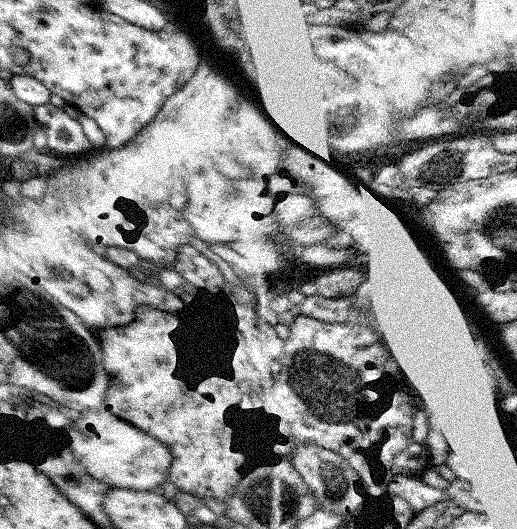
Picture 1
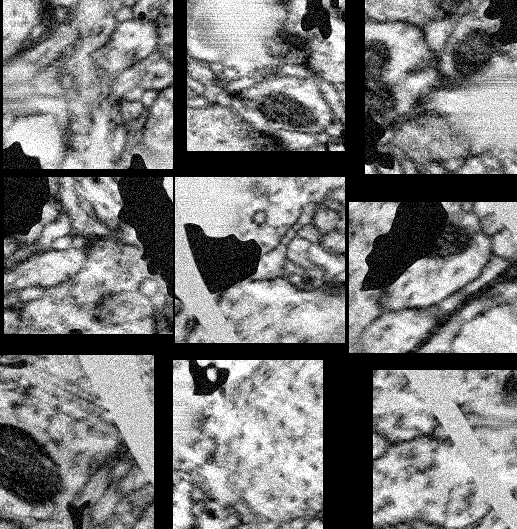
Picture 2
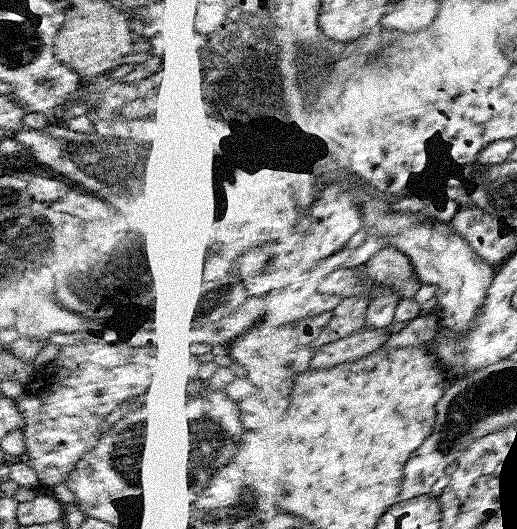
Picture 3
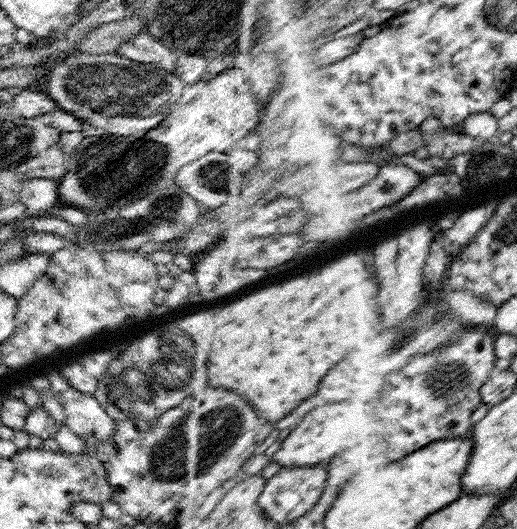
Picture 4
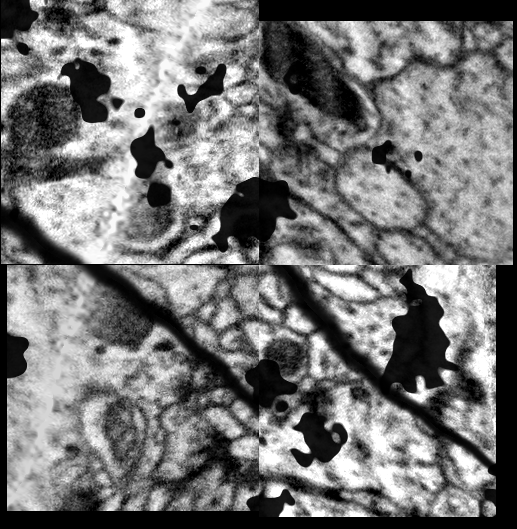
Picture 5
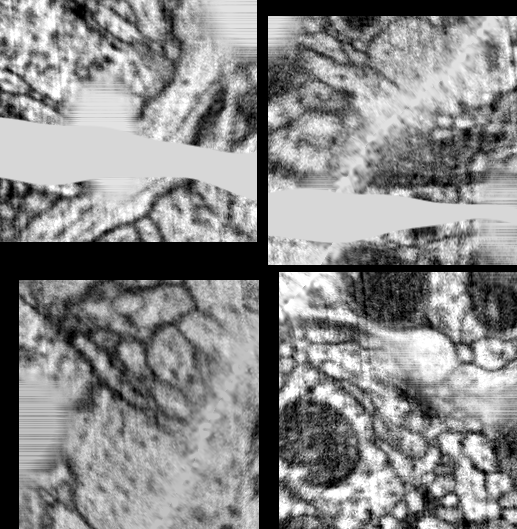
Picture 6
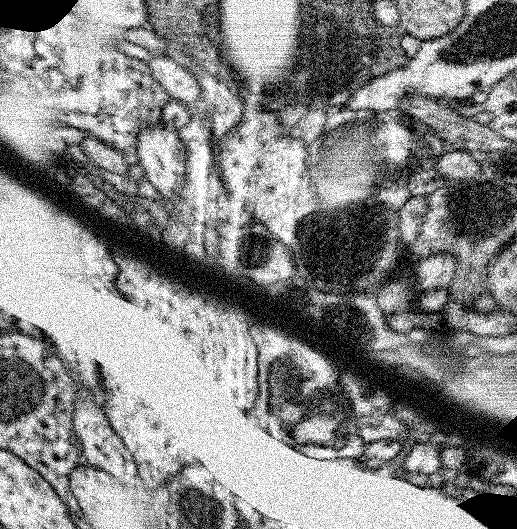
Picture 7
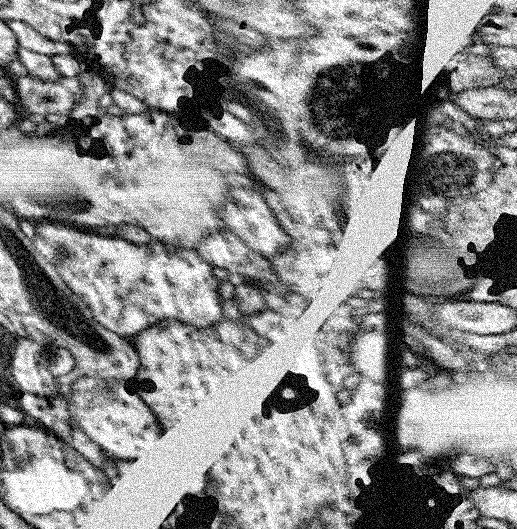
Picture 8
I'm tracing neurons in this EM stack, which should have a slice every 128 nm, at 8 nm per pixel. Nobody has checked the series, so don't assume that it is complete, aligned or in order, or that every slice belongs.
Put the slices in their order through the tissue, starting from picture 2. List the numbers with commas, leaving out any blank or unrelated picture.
2, 8, 5, 1, 6, 3, 4, 7

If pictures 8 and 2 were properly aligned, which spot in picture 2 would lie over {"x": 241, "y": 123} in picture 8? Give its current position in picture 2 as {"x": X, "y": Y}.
{"x": 106, "y": 490}

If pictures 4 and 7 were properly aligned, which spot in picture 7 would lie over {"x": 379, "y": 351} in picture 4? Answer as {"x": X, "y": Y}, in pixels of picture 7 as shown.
{"x": 71, "y": 366}

